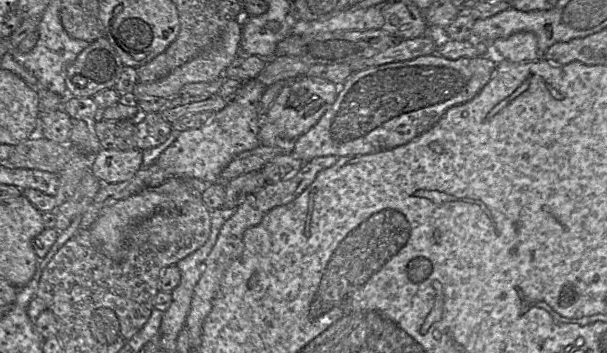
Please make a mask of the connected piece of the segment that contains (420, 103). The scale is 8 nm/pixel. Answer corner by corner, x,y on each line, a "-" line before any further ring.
435,52
355,72
339,86
334,103
312,128
291,143
288,152
307,163
316,157
363,155
404,145
433,126
450,107
475,97
490,80
496,63
497,57
491,55
448,59

